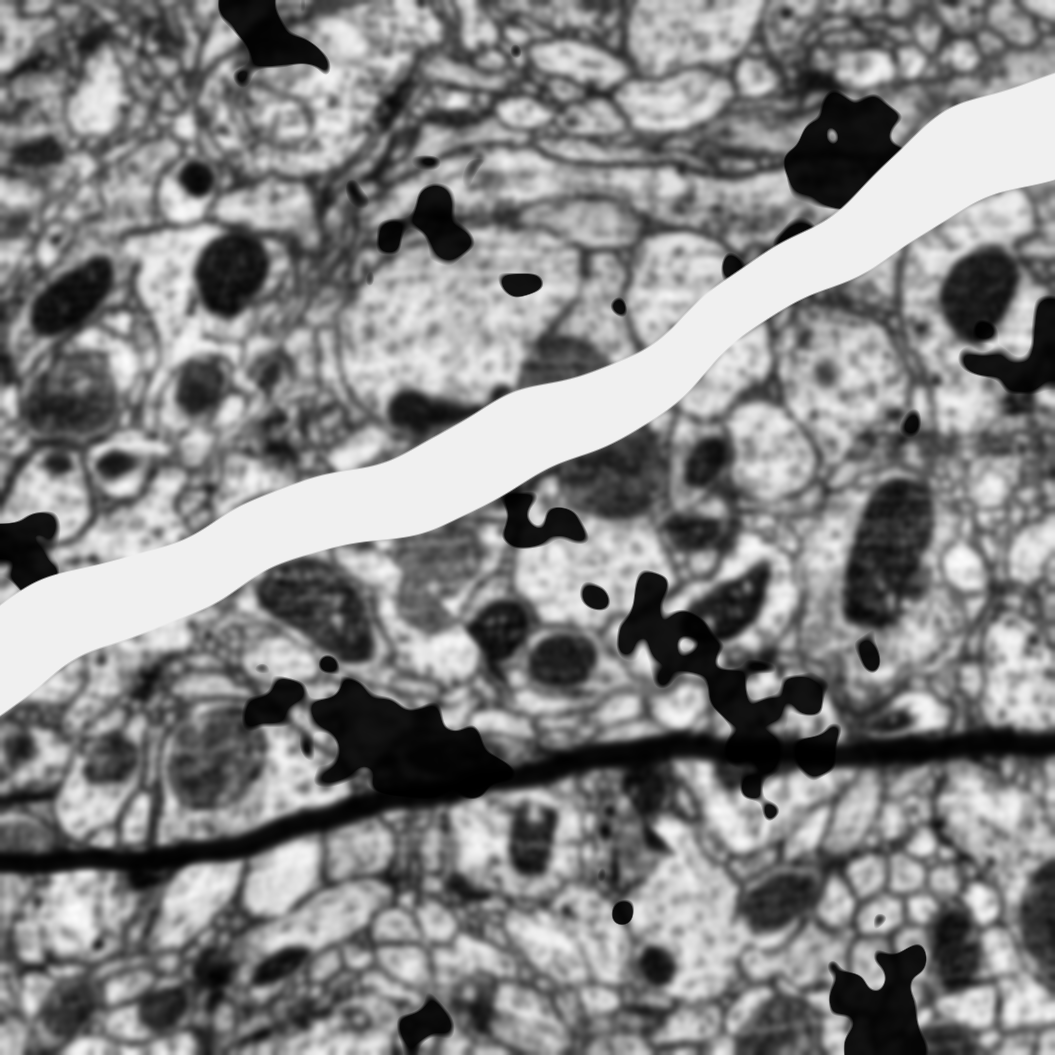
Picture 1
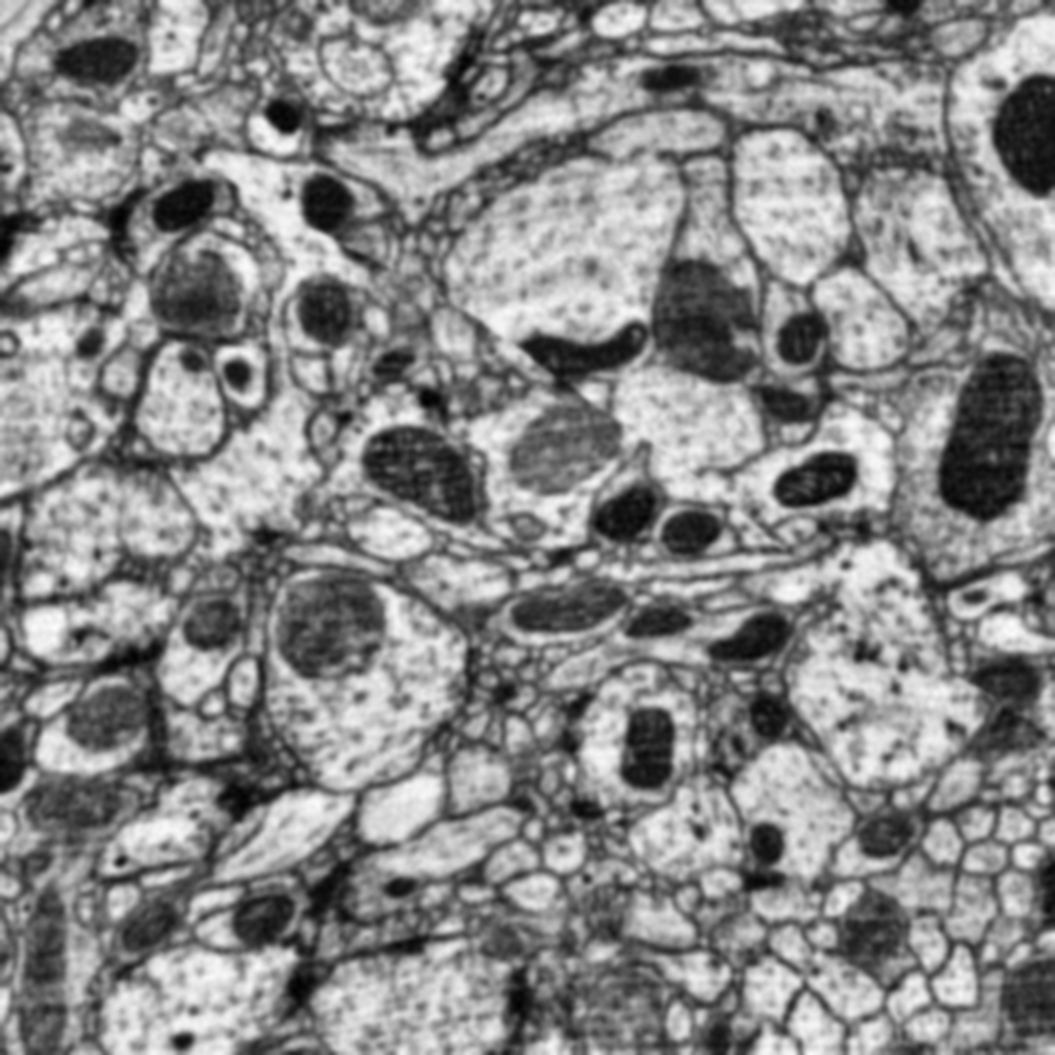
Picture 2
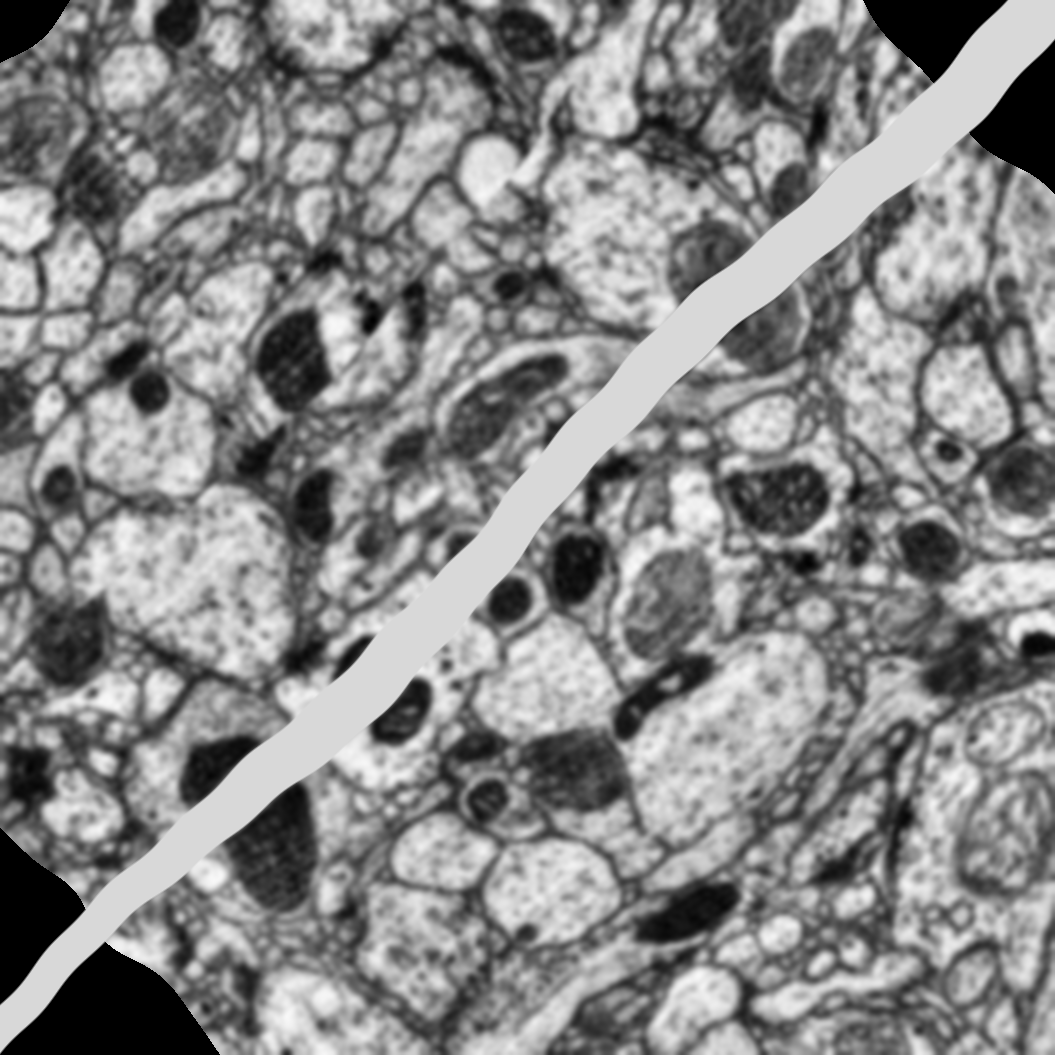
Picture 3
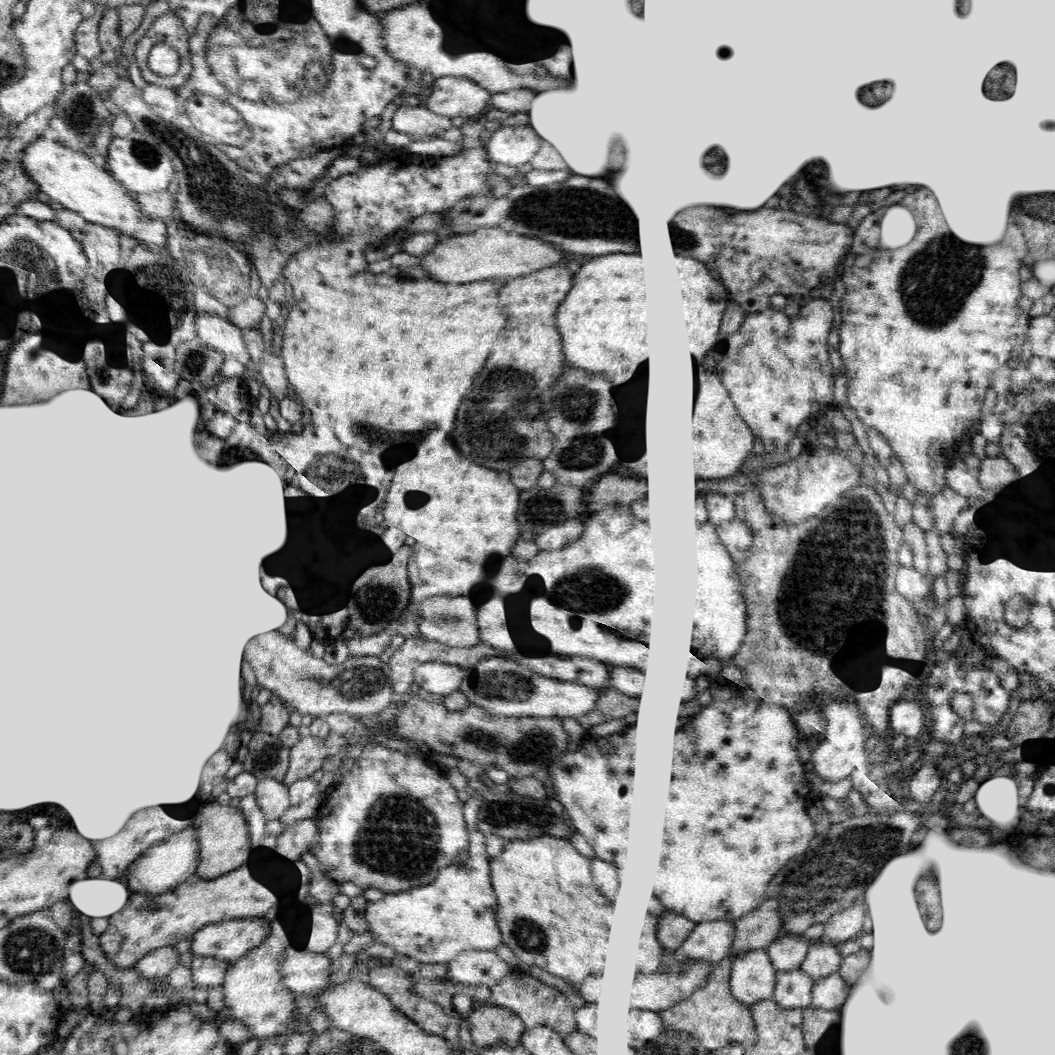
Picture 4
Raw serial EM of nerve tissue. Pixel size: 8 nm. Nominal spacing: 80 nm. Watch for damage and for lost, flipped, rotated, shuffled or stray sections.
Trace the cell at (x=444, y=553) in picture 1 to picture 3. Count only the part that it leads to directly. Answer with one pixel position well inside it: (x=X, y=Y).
(x=675, y=588)

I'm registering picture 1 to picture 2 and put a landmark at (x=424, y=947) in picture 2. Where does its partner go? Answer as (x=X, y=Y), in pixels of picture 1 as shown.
(x=311, y=1027)

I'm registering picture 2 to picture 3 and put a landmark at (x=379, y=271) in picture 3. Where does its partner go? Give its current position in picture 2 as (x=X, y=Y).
(x=545, y=772)

